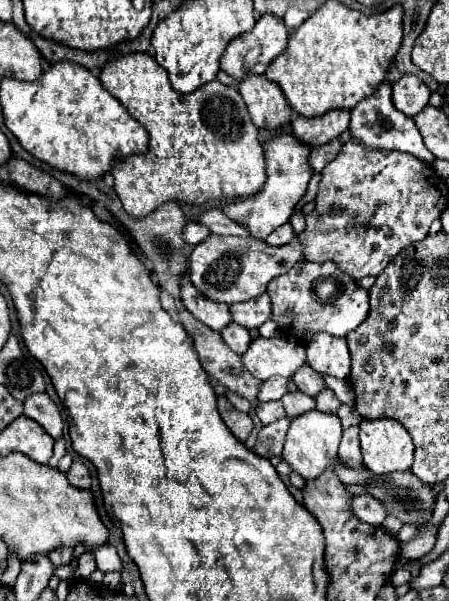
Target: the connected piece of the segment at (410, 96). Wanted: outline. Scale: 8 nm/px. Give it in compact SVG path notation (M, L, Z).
M403 75L393 85L393 105L397 111L413 117L429 103L429 89L427 85L415 75Z

